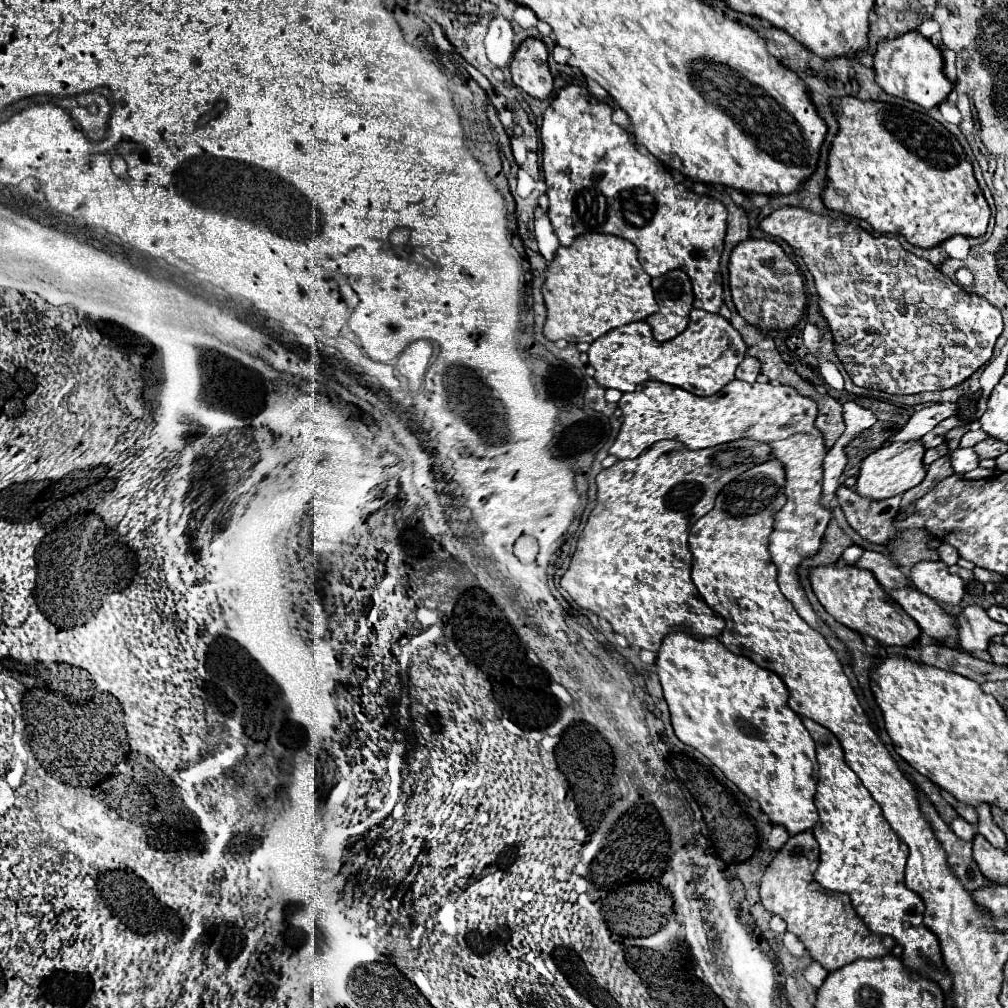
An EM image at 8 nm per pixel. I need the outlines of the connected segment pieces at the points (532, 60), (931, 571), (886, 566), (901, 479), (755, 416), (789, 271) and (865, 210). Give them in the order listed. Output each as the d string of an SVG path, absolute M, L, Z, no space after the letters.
M525 39L511 59L513 83L535 99L547 99L553 91L553 75L547 65L547 47L541 39Z
M919 561L909 573L913 585L939 603L957 605L965 595L965 583L959 575L949 573L943 561Z
M865 551L865 555L857 561L857 567L871 571L885 591L911 587L909 585L909 577L889 557L885 557L883 553Z
M909 441L909 443L889 443L881 447L879 451L871 453L863 463L857 477L857 493L869 499L889 499L895 495L903 495L907 489L919 485L919 481L925 479L927 467L923 465L923 453L925 447L921 441Z
M733 379L717 395L697 397L667 383L647 381L641 383L633 393L623 393L619 399L619 409L623 411L623 425L613 447L609 449L609 453L617 459L635 459L661 439L677 439L689 449L705 449L735 441L739 437L749 437L771 445L773 455L785 465L787 471L787 503L775 515L775 531L769 539L769 553L779 571L779 587L811 627L823 629L829 645L837 651L841 663L847 665L849 655L845 645L825 627L823 621L817 619L797 579L797 565L803 557L819 551L823 533L833 515L831 509L821 505L823 459L829 449L825 447L823 433L815 427L817 403L805 395L799 395L799 391L793 387L779 383L745 383Z
M745 239L737 243L729 257L729 285L739 315L757 329L791 329L805 315L805 279L799 267L775 241Z
M845 97L837 113L839 131L833 137L827 161L827 185L821 199L827 209L861 217L879 233L903 235L915 247L935 247L953 235L981 237L987 231L991 209L973 177L973 167L959 141L927 113L883 101Z

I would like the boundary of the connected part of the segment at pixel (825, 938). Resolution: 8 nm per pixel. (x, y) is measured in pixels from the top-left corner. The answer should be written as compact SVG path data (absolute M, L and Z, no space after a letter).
M803 831L803 833L797 833L795 837L789 837L789 841L777 851L777 855L773 857L771 865L765 869L765 875L761 879L761 903L763 903L763 907L773 915L783 917L787 923L787 931L795 933L803 941L803 945L807 947L809 955L815 961L819 961L827 971L837 971L839 967L843 967L859 957L885 957L895 947L895 939L873 935L867 929L867 925L857 917L849 895L825 891L813 879L817 865L819 865L819 845L817 845L813 833Z

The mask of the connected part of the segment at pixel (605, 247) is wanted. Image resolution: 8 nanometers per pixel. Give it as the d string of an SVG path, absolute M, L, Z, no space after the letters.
M583 233L573 241L573 245L557 249L553 263L549 265L549 275L543 283L543 297L547 307L547 321L543 333L549 341L565 339L569 343L593 343L607 331L633 321L643 321L657 311L651 277L643 271L637 259L635 245L627 239L603 233Z

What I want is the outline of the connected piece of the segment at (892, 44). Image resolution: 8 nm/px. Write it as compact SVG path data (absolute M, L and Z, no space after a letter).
M907 31L895 39L881 39L877 43L875 59L875 81L877 85L893 95L907 101L913 101L925 109L937 107L941 101L947 99L953 85L943 73L943 55L929 39L925 39L917 31Z

